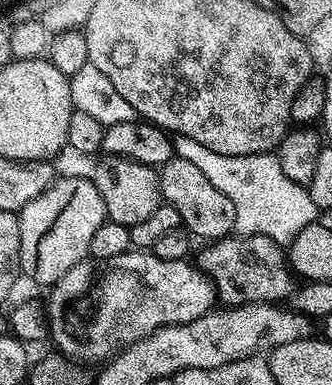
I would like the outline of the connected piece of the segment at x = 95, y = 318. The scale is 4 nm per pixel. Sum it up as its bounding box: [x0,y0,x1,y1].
[48,251,215,367]

